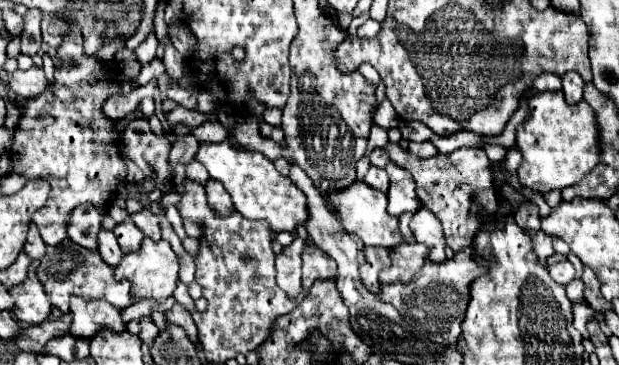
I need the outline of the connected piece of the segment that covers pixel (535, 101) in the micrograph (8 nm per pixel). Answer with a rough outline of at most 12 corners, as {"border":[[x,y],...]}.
{"border":[[562,91],[532,97],[516,129],[518,181],[578,183],[600,161],[600,125]]}

